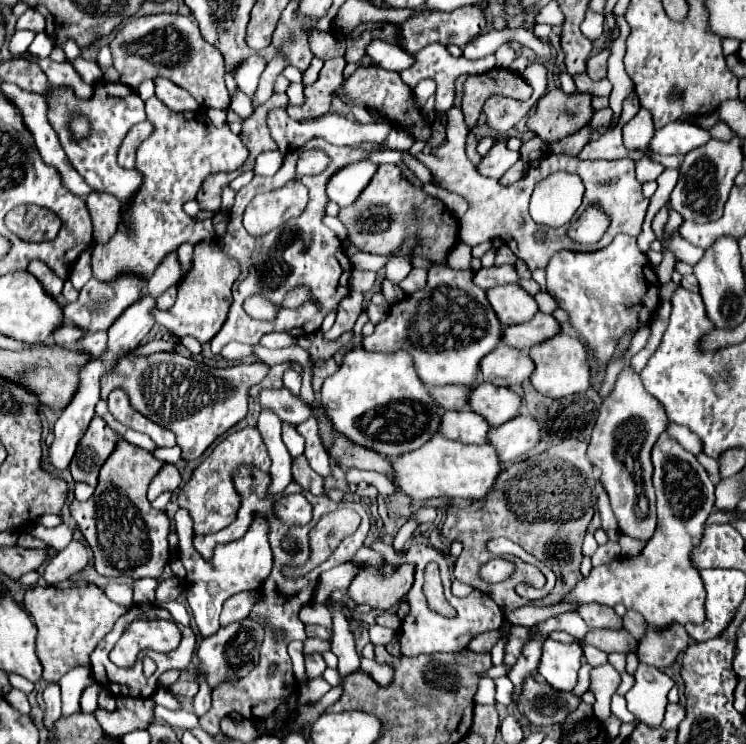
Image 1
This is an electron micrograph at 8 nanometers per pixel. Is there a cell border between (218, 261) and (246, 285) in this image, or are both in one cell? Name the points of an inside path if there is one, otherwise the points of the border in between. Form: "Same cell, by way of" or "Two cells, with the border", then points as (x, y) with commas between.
Two cells, with the border (210, 344), (211, 340), (218, 334), (218, 331), (225, 325), (232, 304), (233, 283), (242, 274), (239, 261), (223, 252), (216, 240)

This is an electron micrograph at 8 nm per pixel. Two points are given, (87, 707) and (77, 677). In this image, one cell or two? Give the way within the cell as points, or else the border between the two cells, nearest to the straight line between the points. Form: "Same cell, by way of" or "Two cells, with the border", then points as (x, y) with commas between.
Two cells, with the border (80, 711), (80, 699), (82, 698), (83, 692), (90, 685), (92, 685), (92, 683), (95, 682)

